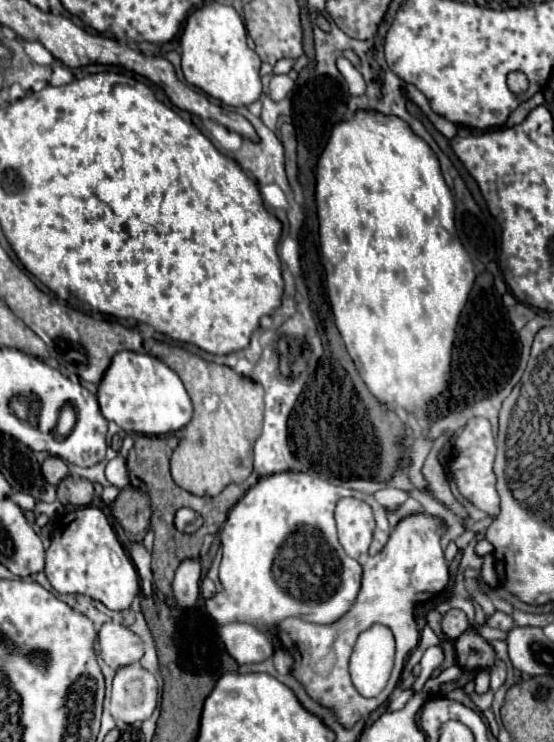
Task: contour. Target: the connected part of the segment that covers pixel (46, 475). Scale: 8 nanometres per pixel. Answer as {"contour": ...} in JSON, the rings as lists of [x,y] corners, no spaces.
{"contour":[[[49,456],[43,464],[41,464],[41,476],[45,482],[49,484],[57,484],[61,478],[65,478],[69,474],[65,462],[57,456]]]}

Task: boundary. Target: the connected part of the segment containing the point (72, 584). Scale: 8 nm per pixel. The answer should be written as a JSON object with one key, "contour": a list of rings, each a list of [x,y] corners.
{"contour":[[[85,506],[71,510],[63,522],[61,528],[51,538],[51,546],[47,550],[47,564],[45,564],[45,576],[51,582],[51,586],[61,594],[87,594],[93,600],[103,602],[109,610],[127,610],[135,596],[139,594],[139,576],[133,560],[127,556],[125,548],[117,540],[107,516],[97,506]]]}

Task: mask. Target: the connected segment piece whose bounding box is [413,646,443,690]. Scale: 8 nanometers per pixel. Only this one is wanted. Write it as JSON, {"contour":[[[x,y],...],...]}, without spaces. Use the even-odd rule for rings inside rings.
{"contour":[[[439,646],[427,648],[425,654],[423,654],[423,658],[421,658],[421,674],[419,674],[419,678],[415,680],[413,688],[415,688],[415,690],[421,690],[423,684],[425,684],[425,680],[431,676],[431,672],[433,672],[441,662],[443,662],[443,652],[441,652],[441,648],[439,648]]]}

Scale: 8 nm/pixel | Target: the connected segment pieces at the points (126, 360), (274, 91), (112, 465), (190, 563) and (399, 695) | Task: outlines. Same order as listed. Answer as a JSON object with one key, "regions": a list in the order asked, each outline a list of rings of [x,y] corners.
{"regions":[[[[129,350],[117,352],[97,386],[97,400],[99,400],[99,410],[105,420],[115,422],[125,432],[139,432],[147,436],[161,436],[161,434],[169,434],[169,432],[177,432],[185,428],[193,412],[189,394],[183,382],[179,380],[179,376],[169,366],[165,366],[159,358],[145,352],[129,352]]],[[[273,74],[271,76],[271,84],[269,84],[269,98],[279,102],[293,90],[293,86],[295,84],[287,74]]],[[[117,456],[117,458],[109,460],[109,464],[105,468],[105,476],[117,488],[127,486],[129,484],[129,476],[127,476],[127,468],[125,468],[125,458]]],[[[185,558],[175,574],[173,592],[177,606],[193,606],[199,598],[199,584],[201,584],[201,562],[199,558]]],[[[395,688],[393,694],[389,696],[389,710],[401,710],[413,698],[413,694],[415,694],[415,690],[411,690],[411,688],[407,688],[407,690]]]]}

